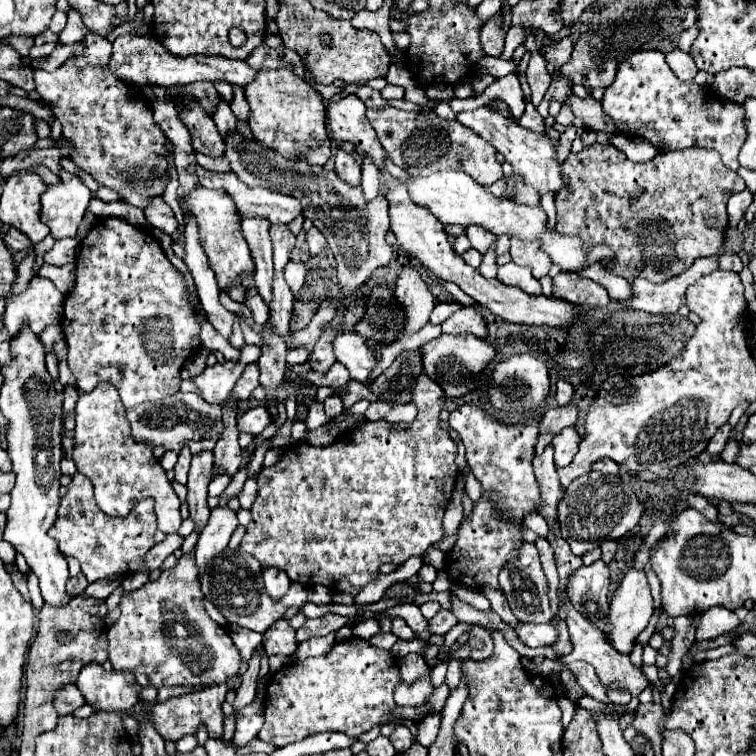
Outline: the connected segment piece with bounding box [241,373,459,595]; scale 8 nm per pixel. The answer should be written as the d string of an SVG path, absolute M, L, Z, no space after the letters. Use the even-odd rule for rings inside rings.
M423 373L417 379L417 385L413 389L413 399L411 401L417 407L417 417L405 431L395 431L393 423L387 423L387 421L365 421L363 425L355 427L353 431L343 433L343 437L339 437L329 447L313 447L313 445L303 443L303 447L295 447L295 451L283 453L279 463L275 463L273 467L263 467L259 471L259 481L257 481L259 483L259 493L257 493L257 499L255 499L255 503L251 507L253 519L247 525L247 533L245 533L243 541L241 541L241 549L247 551L249 555L253 555L255 559L259 559L261 567L283 569L289 575L291 581L297 581L303 587L307 587L307 581L315 581L311 585L327 585L327 587L331 587L331 583L333 583L333 585L337 585L339 591L349 593L349 595L357 595L369 581L375 579L377 569L383 563L403 565L409 557L423 555L433 543L443 539L443 515L445 515L445 509L447 509L447 503L449 503L449 493L453 493L455 479L459 475L459 469L457 469L457 463L455 463L457 445L451 441L449 433L439 427L439 411L445 407L445 393L435 381L431 381Z

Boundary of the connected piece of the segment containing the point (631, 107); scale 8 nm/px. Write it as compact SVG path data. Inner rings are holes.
M637 51L629 55L619 65L615 81L605 89L601 105L623 135L647 139L659 151L687 147L715 149L725 167L731 171L739 169L737 155L747 137L743 107L723 103L709 87L699 87L695 81L681 81L661 51Z

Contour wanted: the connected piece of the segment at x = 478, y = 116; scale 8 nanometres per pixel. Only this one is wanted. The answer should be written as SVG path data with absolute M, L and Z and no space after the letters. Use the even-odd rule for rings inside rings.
M487 107L457 113L457 119L465 127L473 129L483 139L487 139L499 153L503 153L505 161L513 165L513 173L519 175L523 179L523 183L533 187L539 195L545 195L545 193L557 195L559 191L565 189L567 181L565 181L565 177L561 173L561 165L557 161L557 149L555 149L555 145L553 145L553 141L549 137L539 135L535 131L529 131L529 129L521 127L519 123L509 121L503 115L499 115L499 113L495 113L495 111L487 109Z

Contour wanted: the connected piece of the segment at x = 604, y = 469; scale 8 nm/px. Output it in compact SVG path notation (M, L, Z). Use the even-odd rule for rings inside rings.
M599 459L599 461L595 461L595 463L591 465L591 469L593 469L593 471L599 471L599 473L603 473L603 475L619 475L619 465L613 463L611 459Z

